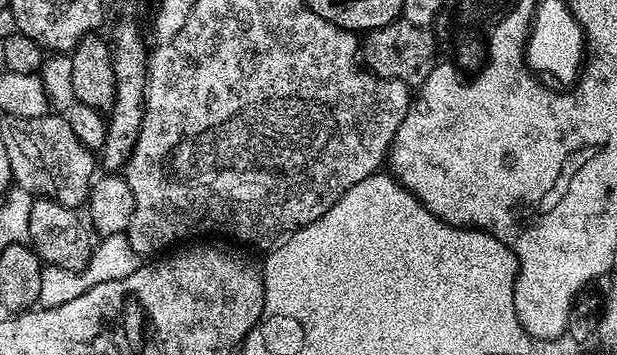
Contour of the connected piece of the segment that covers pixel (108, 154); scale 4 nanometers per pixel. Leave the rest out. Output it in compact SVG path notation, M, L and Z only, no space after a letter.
M130 20L118 23L112 38L114 100L106 120L105 142L100 149L100 164L101 167L103 164L105 171L118 172L125 167L126 160L130 157L135 146L136 138L139 136L139 128L143 122L148 50L143 33L141 36L137 24Z

